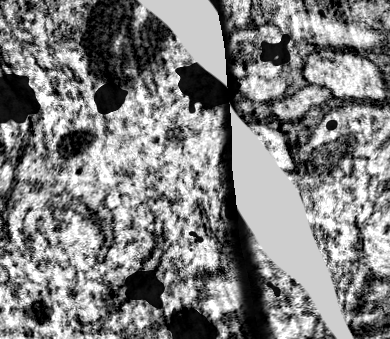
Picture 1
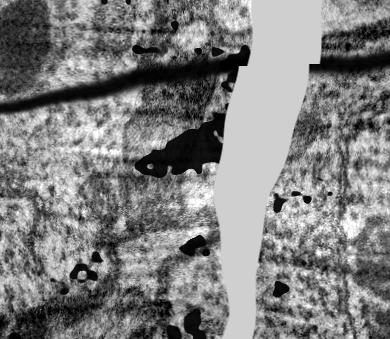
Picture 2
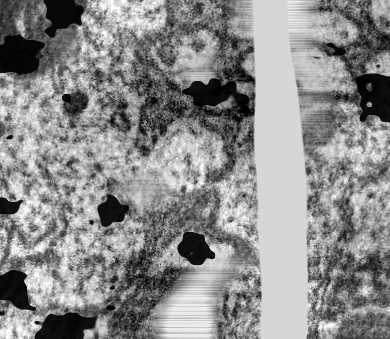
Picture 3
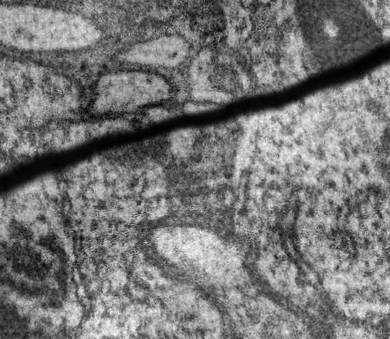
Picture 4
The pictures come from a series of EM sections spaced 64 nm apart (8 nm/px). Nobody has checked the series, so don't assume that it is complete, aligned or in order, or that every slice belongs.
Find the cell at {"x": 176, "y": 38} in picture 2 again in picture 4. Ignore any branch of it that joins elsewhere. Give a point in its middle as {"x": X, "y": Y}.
{"x": 162, "y": 53}

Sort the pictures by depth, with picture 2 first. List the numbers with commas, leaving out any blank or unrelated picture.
2, 4, 1, 3

